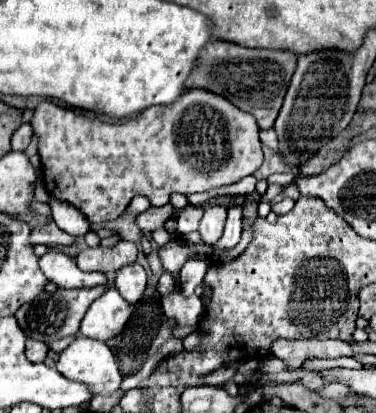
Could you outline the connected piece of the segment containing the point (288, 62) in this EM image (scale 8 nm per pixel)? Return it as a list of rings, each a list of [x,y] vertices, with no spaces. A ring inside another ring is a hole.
[[[211,41],[209,49],[205,49],[205,57],[201,57],[201,69],[193,73],[193,81],[189,87],[205,87],[213,93],[223,95],[239,109],[251,113],[261,129],[273,127],[277,113],[281,109],[283,97],[291,75],[295,71],[297,55],[291,51],[275,51],[275,49],[249,49],[229,41]]]

